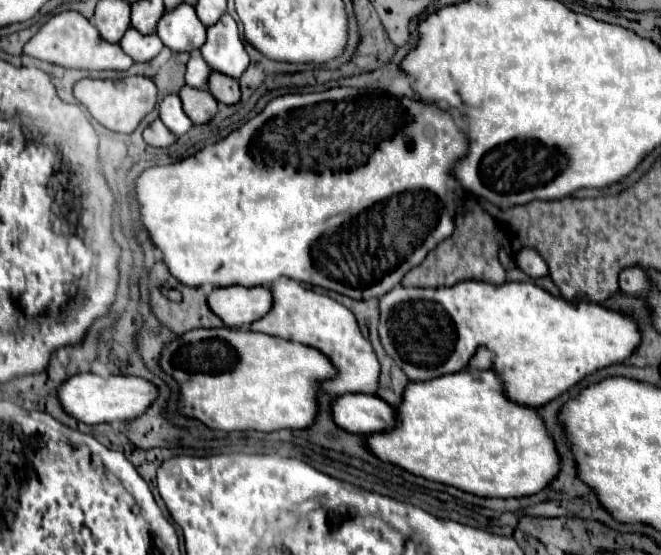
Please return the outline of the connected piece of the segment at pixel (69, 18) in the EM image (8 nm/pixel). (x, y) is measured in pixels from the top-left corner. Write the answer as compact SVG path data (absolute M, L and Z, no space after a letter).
M63 11L51 17L23 47L25 55L37 57L41 61L49 61L55 65L71 67L71 69L97 69L97 71L127 71L133 65L133 59L123 53L119 45L111 45L101 39L95 25L87 21L77 11Z

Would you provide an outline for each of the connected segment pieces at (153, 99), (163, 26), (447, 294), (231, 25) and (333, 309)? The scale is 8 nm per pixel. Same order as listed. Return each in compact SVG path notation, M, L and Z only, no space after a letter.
M127 77L117 81L101 81L101 79L83 79L73 87L75 99L87 107L97 123L115 133L133 133L141 119L155 107L157 103L157 87L149 77Z
M181 3L175 11L165 11L159 19L157 35L171 51L193 51L205 41L205 25L195 15L195 7Z
M459 281L451 287L433 287L433 289L431 287L423 289L423 287L401 287L399 285L379 299L379 339L381 339L381 345L383 345L385 353L397 363L397 367L407 375L409 381L429 381L429 379L441 377L445 373L463 371L469 365L475 351L483 345L493 355L493 367L491 369L499 371L499 375L503 375L503 383L507 383L507 395L511 395L511 399L515 399L515 403L527 403L529 407L541 407L541 405L549 403L551 399L555 399L557 395L565 393L569 387L579 383L585 375L591 375L595 369L603 369L603 367L625 361L641 341L633 317L609 311L609 309L605 309L601 305L595 305L595 303L587 303L587 299L579 299L579 303L569 303L563 297L553 297L551 293L543 291L541 287L537 287L531 281L529 283L517 281L517 283L503 283L503 285L491 285L491 283L485 283L485 281Z
M225 13L215 25L207 27L207 41L199 51L213 71L235 79L239 79L249 65L249 55L237 23L229 13Z
M279 277L275 283L267 285L273 293L271 311L251 323L251 331L275 335L283 339L291 339L295 343L303 343L307 347L315 347L323 351L323 355L331 357L335 363L335 375L323 383L323 391L327 395L343 395L343 393L375 393L380 376L380 363L373 353L371 343L361 335L353 313L341 303L329 299L327 295L319 295L315 291L307 291L301 283Z

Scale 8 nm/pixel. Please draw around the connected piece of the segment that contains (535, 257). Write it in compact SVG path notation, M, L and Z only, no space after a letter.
M521 249L519 255L515 257L515 261L517 261L517 267L519 267L523 273L527 273L529 277L533 277L533 279L545 277L545 275L549 273L547 263L545 263L545 261L541 259L541 255L535 253L533 249Z

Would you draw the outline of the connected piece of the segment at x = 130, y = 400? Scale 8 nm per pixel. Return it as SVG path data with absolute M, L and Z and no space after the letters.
M79 373L67 379L67 383L59 387L57 395L59 395L59 405L63 407L63 411L67 411L67 415L87 425L97 425L97 423L113 423L139 417L157 397L157 387L139 377L125 377L125 375L103 377L95 373Z

